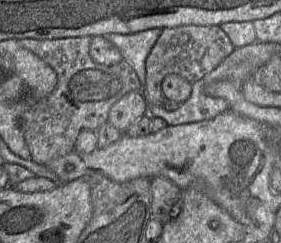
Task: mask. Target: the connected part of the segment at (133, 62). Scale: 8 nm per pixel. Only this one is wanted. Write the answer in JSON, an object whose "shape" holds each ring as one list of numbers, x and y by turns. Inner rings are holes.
{"shape":[[153,28,133,34,112,33,104,35,121,52,123,59,129,63,141,83,141,91,146,85,146,60,152,48,165,28]]}

